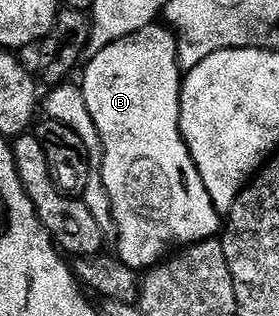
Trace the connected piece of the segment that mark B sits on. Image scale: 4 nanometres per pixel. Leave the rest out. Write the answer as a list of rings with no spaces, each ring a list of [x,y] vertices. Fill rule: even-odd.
[[[152,24],[146,26],[141,32],[130,34],[116,42],[110,42],[101,52],[90,55],[86,66],[82,71],[82,74],[84,74],[83,79],[81,79],[81,85],[85,96],[85,104],[89,104],[89,116],[93,116],[93,124],[97,124],[97,132],[101,136],[101,144],[103,145],[103,179],[105,180],[107,195],[111,201],[111,214],[115,217],[115,234],[117,239],[119,238],[118,258],[129,268],[133,268],[137,272],[143,272],[164,261],[168,255],[178,251],[180,248],[192,246],[195,242],[214,239],[221,230],[221,215],[218,208],[213,204],[213,200],[209,200],[209,192],[205,192],[205,184],[201,180],[199,169],[195,167],[195,162],[191,158],[189,148],[183,139],[183,133],[179,131],[179,117],[181,116],[179,105],[181,104],[184,79],[181,70],[179,74],[179,69],[181,69],[179,39],[175,37],[174,33],[166,25]]]

